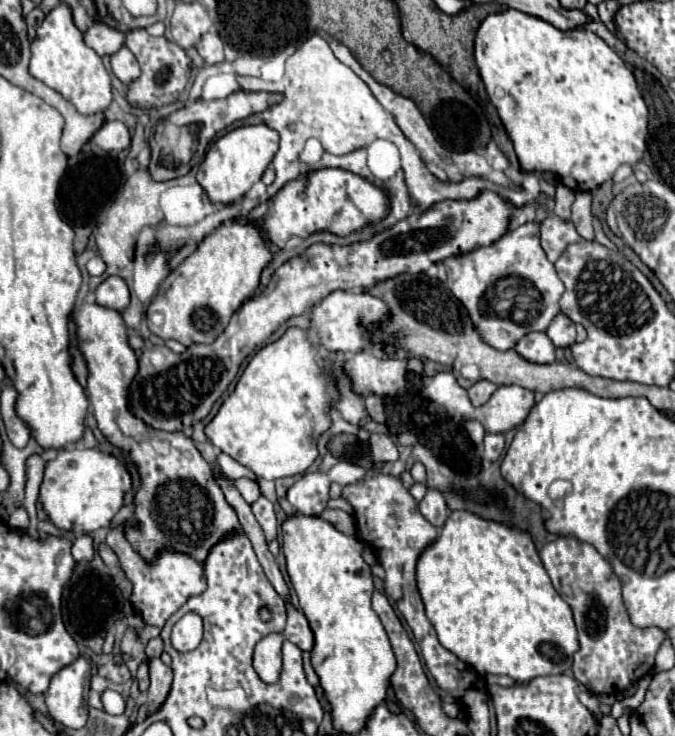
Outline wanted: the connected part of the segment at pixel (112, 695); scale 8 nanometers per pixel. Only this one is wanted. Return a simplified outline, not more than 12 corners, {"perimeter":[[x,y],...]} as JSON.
{"perimeter":[[114,690],[101,694],[103,709],[111,715],[125,711],[125,701]]}

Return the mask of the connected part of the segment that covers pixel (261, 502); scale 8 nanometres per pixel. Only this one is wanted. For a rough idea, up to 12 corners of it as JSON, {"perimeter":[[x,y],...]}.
{"perimeter":[[261,496],[251,508],[265,532],[267,542],[275,538],[273,504]]}

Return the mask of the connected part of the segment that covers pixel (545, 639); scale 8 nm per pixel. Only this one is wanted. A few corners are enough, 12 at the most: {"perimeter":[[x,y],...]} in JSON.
{"perimeter":[[451,512],[417,562],[441,646],[563,674],[569,604],[527,532]]}

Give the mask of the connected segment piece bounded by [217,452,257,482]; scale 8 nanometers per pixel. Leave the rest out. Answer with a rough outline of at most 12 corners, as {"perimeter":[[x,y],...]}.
{"perimeter":[[223,452],[217,454],[221,470],[237,480],[249,478],[257,482],[257,476],[229,458]]}

